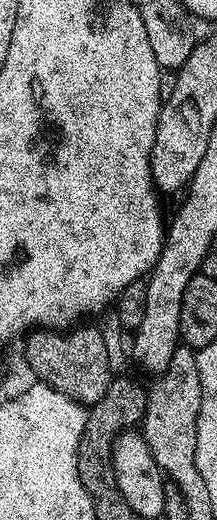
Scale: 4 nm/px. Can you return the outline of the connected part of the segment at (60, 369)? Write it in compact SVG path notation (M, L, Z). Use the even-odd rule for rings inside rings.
M72 326L66 330L32 330L26 333L23 344L23 356L27 359L27 368L34 379L40 384L48 384L53 390L60 391L77 403L90 406L105 398L105 390L109 390L113 379L113 366L109 362L108 351L105 348L105 338L102 337L102 327L83 328Z

